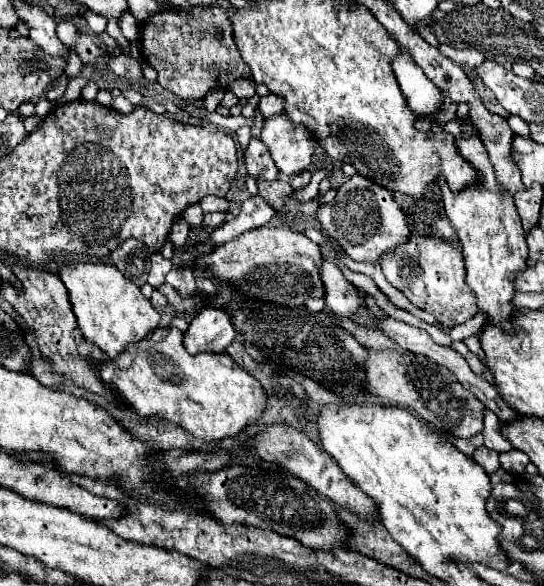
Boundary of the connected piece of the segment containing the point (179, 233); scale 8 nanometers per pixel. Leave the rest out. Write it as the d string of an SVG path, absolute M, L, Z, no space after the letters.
M178 216L178 220L174 220L174 224L168 232L168 240L174 244L174 250L180 250L180 248L184 248L186 238L188 238L188 224L182 216Z

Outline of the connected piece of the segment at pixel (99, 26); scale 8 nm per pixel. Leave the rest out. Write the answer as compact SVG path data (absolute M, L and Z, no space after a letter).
M86 10L82 18L84 18L84 20L90 24L90 30L92 30L96 36L104 32L104 28L106 28L106 18L104 18L104 16L98 16L96 12L90 12L90 10Z

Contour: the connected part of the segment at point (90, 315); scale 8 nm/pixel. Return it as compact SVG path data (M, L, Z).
M70 260L60 266L58 276L68 288L70 304L84 338L106 352L108 358L116 358L128 344L142 340L150 330L158 328L160 314L114 264Z

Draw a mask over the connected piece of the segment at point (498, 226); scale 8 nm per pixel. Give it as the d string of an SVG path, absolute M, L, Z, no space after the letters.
M472 128L468 136L460 136L456 140L456 148L474 166L478 172L478 182L462 188L460 192L452 192L444 182L444 176L438 176L438 186L442 190L446 216L450 218L452 228L458 234L462 244L464 264L466 264L466 282L478 296L478 308L488 314L488 324L498 324L506 332L510 332L510 316L514 312L510 300L516 294L514 276L526 268L526 232L518 220L518 212L514 208L514 198L508 194L502 184L496 180L494 166L490 164L484 142L478 136L478 130Z

